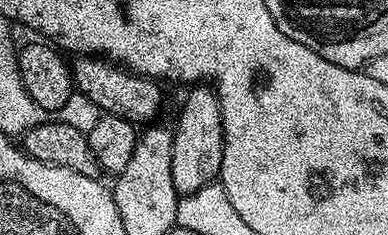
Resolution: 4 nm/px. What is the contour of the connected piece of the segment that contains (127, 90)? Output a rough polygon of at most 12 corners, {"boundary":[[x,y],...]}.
{"boundary":[[99,56],[71,63],[75,89],[105,114],[152,124],[161,83]]}

